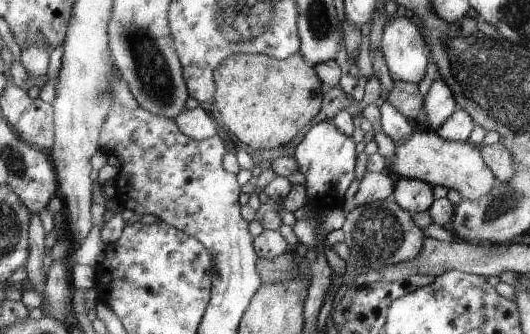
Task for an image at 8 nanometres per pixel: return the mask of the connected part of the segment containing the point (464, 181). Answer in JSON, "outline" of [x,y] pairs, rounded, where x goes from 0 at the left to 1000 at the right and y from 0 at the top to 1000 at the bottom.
{"outline":[[[813,386],[783,389],[775,407],[747,434],[745,461],[738,473],[736,518],[747,533],[783,536],[804,545],[815,560],[840,560],[862,569],[872,599],[898,602],[923,581],[938,545],[936,527],[915,491],[906,458],[906,437],[883,419],[845,422]]]}

